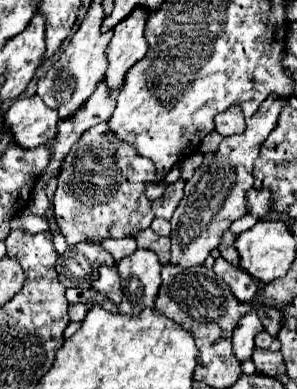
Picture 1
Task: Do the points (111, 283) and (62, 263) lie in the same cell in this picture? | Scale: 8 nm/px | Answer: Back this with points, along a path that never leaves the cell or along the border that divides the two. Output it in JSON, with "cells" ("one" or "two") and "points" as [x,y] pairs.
{"cells":"two","points":[[91,288],[93,282],[95,282],[96,280],[96,277],[99,277],[98,269],[100,265],[116,265]]}

